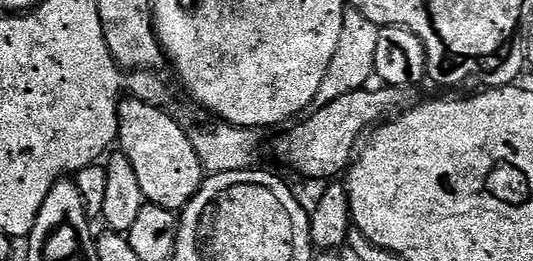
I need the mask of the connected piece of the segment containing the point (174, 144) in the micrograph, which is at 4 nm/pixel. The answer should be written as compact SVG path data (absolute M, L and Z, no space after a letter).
M131 96L121 97L118 108L118 150L134 167L145 203L183 211L204 183L204 165L190 144L190 136L166 112Z

